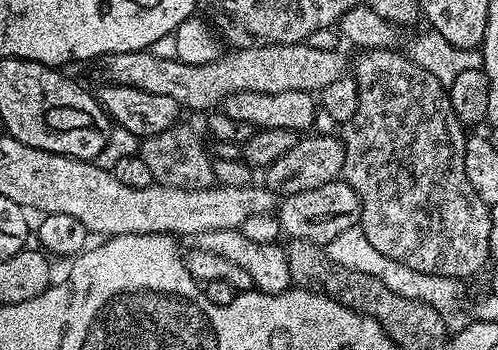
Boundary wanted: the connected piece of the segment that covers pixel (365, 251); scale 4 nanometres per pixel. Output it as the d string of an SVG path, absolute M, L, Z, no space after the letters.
M360 225L347 228L340 236L335 236L327 244L327 252L335 264L343 268L351 268L355 272L367 272L367 276L375 276L375 280L383 280L391 292L399 292L399 296L407 296L411 300L419 300L423 304L431 304L436 310L450 312L461 302L465 294L466 283L459 278L447 276L427 276L423 272L415 272L415 268L407 268L407 264L399 264L399 260L391 260L378 252L373 245L363 236Z

